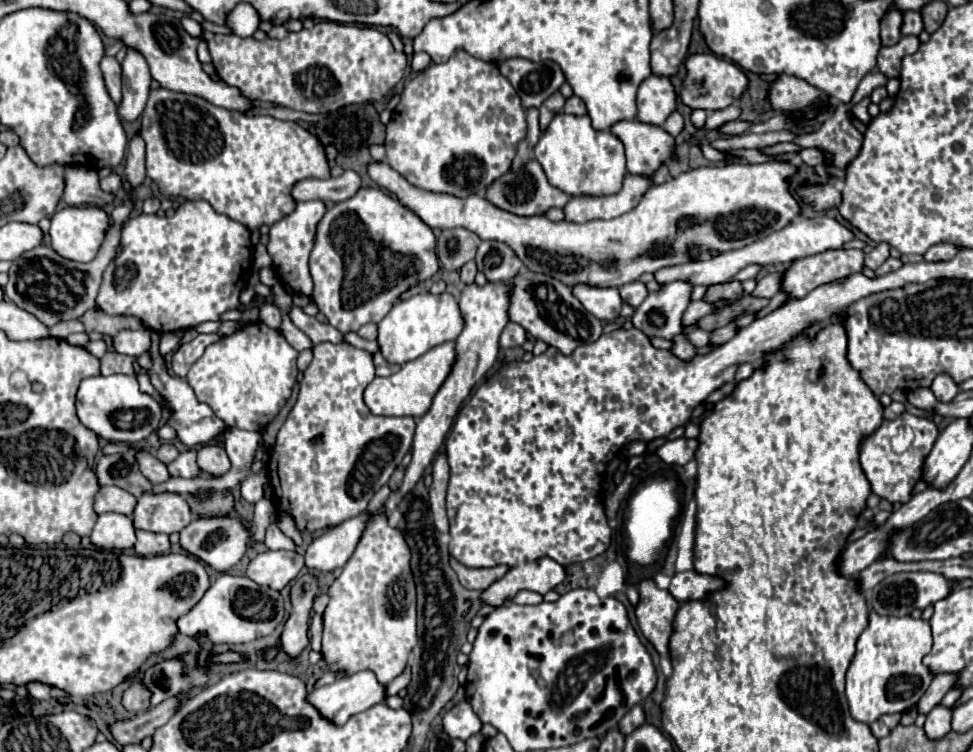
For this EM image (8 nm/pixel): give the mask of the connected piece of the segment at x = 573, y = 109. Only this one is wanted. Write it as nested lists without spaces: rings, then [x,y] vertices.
[[[571,96],[571,98],[565,102],[563,112],[565,112],[565,114],[573,114],[573,116],[583,116],[583,114],[587,114],[587,108],[585,108],[585,104],[581,102],[581,98]]]

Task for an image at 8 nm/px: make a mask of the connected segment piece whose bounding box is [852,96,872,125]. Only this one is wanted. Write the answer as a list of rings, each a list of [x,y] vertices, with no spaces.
[[[870,97],[864,98],[861,102],[854,105],[852,108],[852,112],[854,116],[861,120],[864,124],[868,125],[869,122],[872,120],[871,116],[868,113],[868,106],[871,103]]]

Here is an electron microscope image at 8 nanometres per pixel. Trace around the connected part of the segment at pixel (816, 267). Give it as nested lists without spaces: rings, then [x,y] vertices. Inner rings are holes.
[[[827,250],[815,256],[795,260],[791,268],[785,270],[783,290],[789,292],[791,298],[799,298],[805,296],[811,288],[817,288],[819,284],[861,272],[861,268],[861,250]]]

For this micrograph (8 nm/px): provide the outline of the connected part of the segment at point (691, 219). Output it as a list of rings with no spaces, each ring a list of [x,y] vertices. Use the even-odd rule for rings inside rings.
[[[371,162],[367,164],[367,174],[369,178],[383,190],[387,192],[393,192],[397,196],[397,200],[407,206],[411,212],[415,212],[427,226],[431,228],[439,228],[439,230],[447,230],[447,228],[467,228],[471,232],[475,232],[481,240],[499,240],[499,242],[505,242],[513,248],[513,252],[521,258],[521,262],[531,268],[533,272],[543,272],[559,282],[563,282],[565,286],[577,286],[577,284],[587,284],[587,286],[597,286],[597,288],[607,288],[607,286],[623,286],[627,282],[635,282],[639,280],[643,274],[655,274],[657,270],[665,268],[665,266],[677,266],[677,264],[685,264],[689,260],[693,260],[695,256],[701,256],[701,258],[707,258],[713,252],[729,252],[729,250],[737,250],[737,248],[743,248],[747,244],[753,244],[755,240],[763,240],[767,238],[771,232],[777,232],[781,228],[785,228],[791,220],[795,220],[799,216],[799,200],[789,192],[789,184],[787,184],[787,178],[791,174],[795,174],[795,166],[789,164],[789,162],[763,162],[763,164],[733,164],[733,162],[727,162],[727,164],[721,164],[721,166],[707,166],[707,168],[695,168],[695,170],[687,170],[683,174],[679,174],[677,178],[671,178],[671,180],[665,180],[663,184],[657,184],[657,186],[651,186],[641,202],[629,210],[627,214],[623,216],[617,216],[617,218],[611,218],[611,220],[591,220],[591,222],[585,222],[585,224],[571,224],[571,222],[551,222],[547,220],[543,214],[541,216],[515,216],[511,212],[503,212],[501,208],[495,208],[495,204],[491,204],[487,198],[481,198],[481,196],[465,196],[465,198],[457,198],[457,196],[447,196],[447,194],[435,194],[435,192],[427,192],[427,190],[421,190],[413,184],[409,184],[407,180],[403,180],[403,176],[399,176],[399,172],[395,172],[389,164],[385,162]]]

